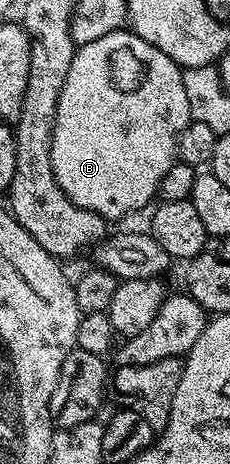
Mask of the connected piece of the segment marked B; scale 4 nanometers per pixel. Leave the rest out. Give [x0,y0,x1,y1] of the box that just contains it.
[52,28,192,220]

